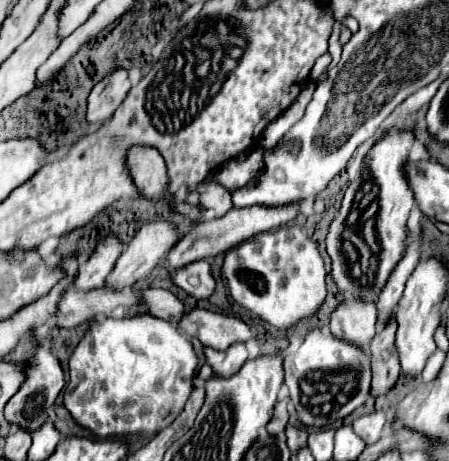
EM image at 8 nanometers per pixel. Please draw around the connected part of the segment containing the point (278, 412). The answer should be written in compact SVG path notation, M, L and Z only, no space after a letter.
M288 397L276 403L276 407L272 411L272 419L266 423L266 431L270 435L276 435L276 433L284 431L286 423L288 423L288 407L286 405L288 405Z

